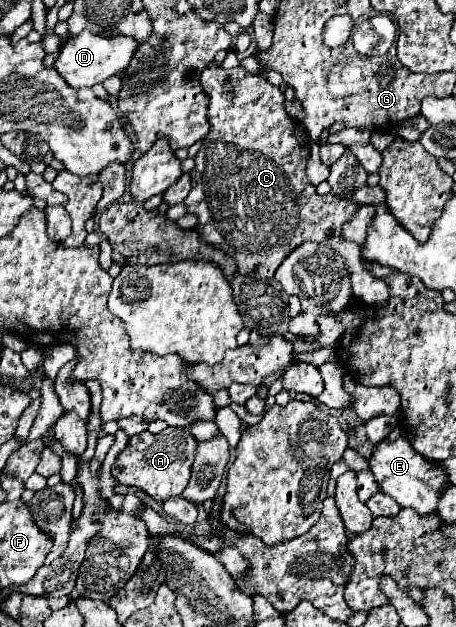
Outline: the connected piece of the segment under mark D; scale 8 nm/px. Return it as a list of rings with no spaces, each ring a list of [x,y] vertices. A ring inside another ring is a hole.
[[[82,32],[78,36],[70,36],[64,42],[64,46],[54,62],[54,68],[72,88],[94,86],[94,84],[104,82],[110,76],[120,74],[126,68],[126,64],[130,62],[136,48],[138,48],[138,42],[134,42],[134,38],[126,38],[122,34],[120,36],[100,36],[100,34],[92,34],[92,32]]]

